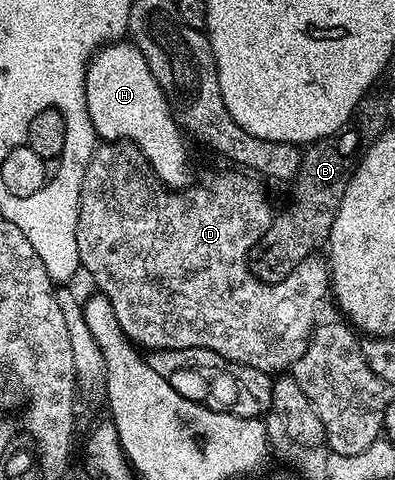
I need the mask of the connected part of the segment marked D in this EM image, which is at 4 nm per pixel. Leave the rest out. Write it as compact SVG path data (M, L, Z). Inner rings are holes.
M126 142L100 143L85 170L81 202L75 213L82 271L88 272L99 287L96 289L109 298L121 330L143 350L204 347L268 374L291 370L305 354L320 319L319 307L326 296L328 299L328 261L314 255L301 261L289 278L276 284L261 282L249 270L247 259L261 234L269 230L273 211L262 186L255 181L258 179L239 170L215 172L199 185L179 191L159 190L163 192L151 200L143 189L145 168L140 160L138 148Z

